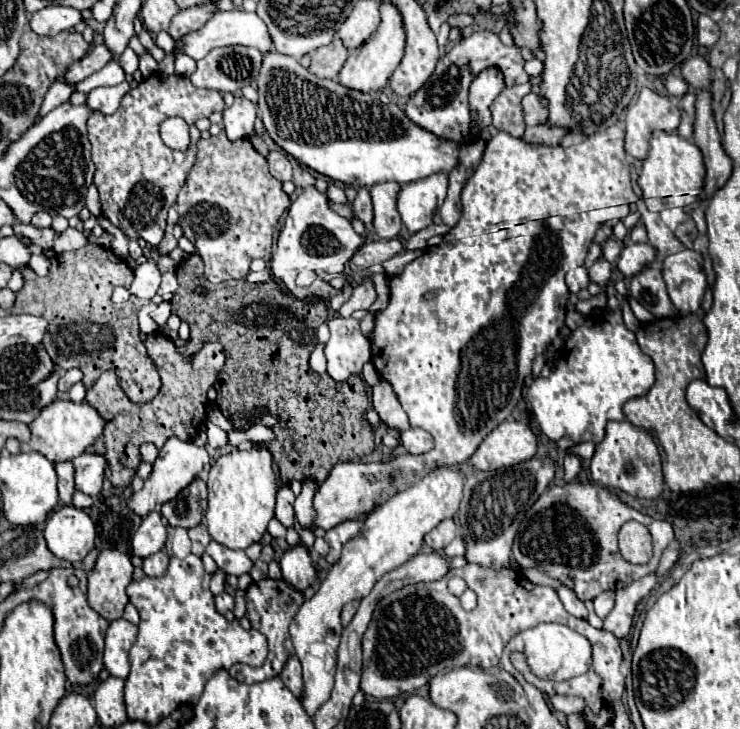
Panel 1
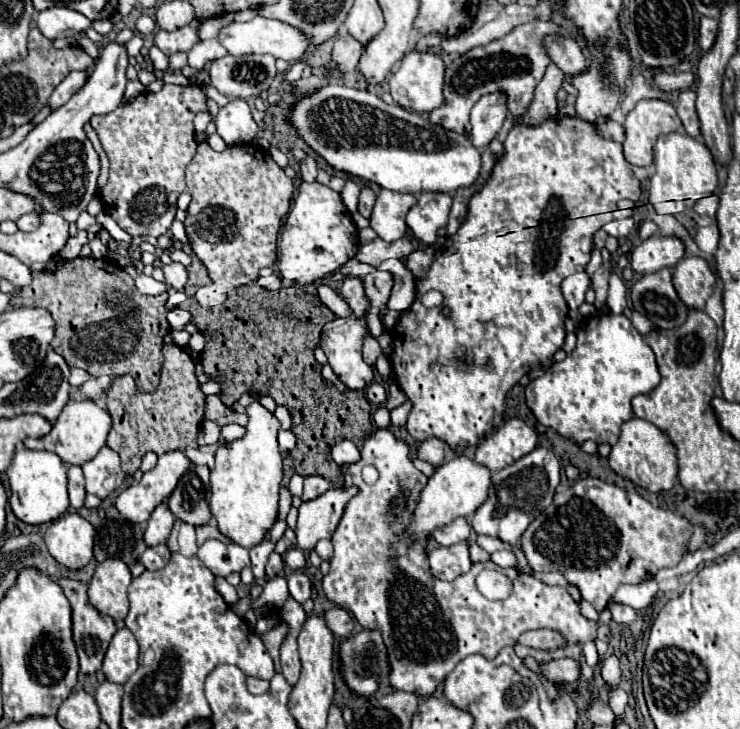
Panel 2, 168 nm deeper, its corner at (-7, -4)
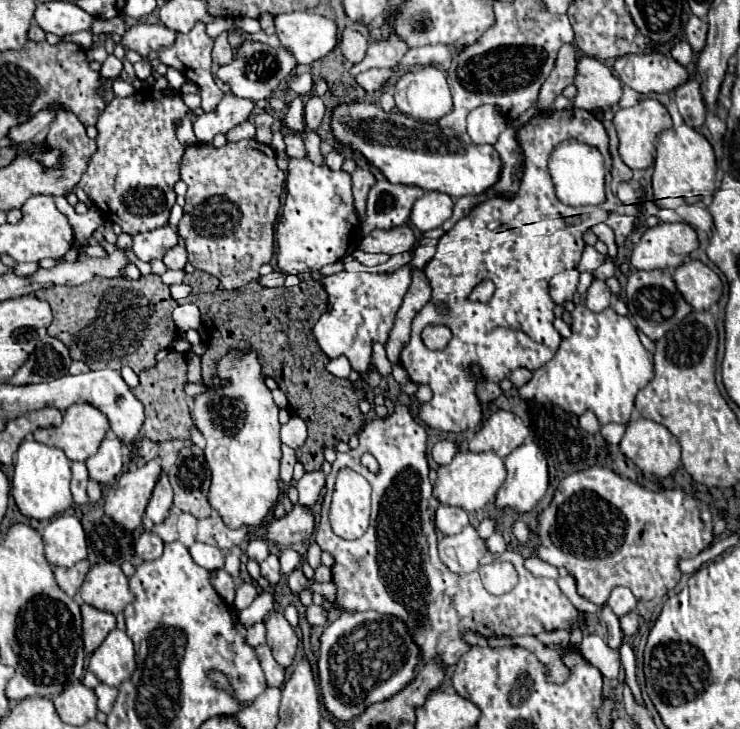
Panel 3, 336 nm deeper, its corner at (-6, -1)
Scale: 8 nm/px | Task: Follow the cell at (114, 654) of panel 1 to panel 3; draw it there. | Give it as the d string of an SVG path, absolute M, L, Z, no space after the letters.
M114 629L90 657L90 671L106 685L120 687L136 669L136 651L126 631Z

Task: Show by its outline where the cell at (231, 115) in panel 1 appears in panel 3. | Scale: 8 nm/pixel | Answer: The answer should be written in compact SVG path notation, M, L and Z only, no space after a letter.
M224 95L218 103L218 111L202 113L194 123L194 133L200 143L208 143L214 135L226 135L232 127L250 119L254 103L250 99L240 99L234 95Z

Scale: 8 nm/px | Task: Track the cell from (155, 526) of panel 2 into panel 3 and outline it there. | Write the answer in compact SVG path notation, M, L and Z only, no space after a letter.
M162 475L160 481L156 483L154 487L154 493L150 497L150 503L146 507L146 517L158 525L158 523L164 523L168 513L170 513L170 507L172 507L172 487L168 483L168 477Z

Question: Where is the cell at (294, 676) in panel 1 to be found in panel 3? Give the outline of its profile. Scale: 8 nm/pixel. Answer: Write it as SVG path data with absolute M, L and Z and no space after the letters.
M270 613L266 617L266 643L272 647L272 653L274 653L274 659L284 667L288 669L294 661L294 655L296 655L296 647L298 647L298 635L296 635L296 629L290 627L290 623L286 621L286 617L282 613Z

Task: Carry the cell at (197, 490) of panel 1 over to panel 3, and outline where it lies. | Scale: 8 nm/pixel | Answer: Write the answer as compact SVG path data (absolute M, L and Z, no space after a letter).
M192 445L182 449L174 467L168 471L168 479L174 489L174 505L180 511L188 511L196 519L208 517L212 513L206 497L210 487L210 469L200 447Z

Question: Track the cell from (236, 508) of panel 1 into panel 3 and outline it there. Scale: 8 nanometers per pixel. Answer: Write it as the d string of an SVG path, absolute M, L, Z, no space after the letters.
M230 351L218 363L218 377L228 379L228 385L216 385L208 393L202 393L194 401L192 417L196 427L206 439L206 461L212 471L212 485L208 493L210 505L220 513L224 523L232 529L240 527L260 527L266 515L276 507L280 487L280 421L278 421L278 407L272 399L270 389L264 385L264 377L260 373L260 363L254 351Z

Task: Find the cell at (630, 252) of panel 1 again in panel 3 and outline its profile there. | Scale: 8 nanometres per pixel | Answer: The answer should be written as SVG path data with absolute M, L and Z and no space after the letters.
M660 223L646 229L632 249L630 263L636 269L676 269L694 249L698 249L696 231L688 223Z

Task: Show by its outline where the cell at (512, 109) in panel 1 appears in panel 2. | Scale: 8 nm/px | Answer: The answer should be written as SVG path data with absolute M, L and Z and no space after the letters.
M549 64L543 80L537 84L535 98L529 110L523 116L519 116L517 122L537 126L545 122L547 118L555 118L557 116L557 92L561 90L563 80L565 80L565 74L555 64Z

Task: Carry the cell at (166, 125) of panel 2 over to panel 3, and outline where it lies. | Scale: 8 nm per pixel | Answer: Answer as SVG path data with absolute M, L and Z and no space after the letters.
M148 89L136 91L130 97L114 97L96 121L96 155L88 161L78 187L94 201L106 221L118 223L124 233L136 235L148 229L156 229L168 223L172 205L176 203L174 185L180 181L180 159L184 155L184 145L176 139L176 123L186 117L190 109L182 101L182 95L172 89Z

